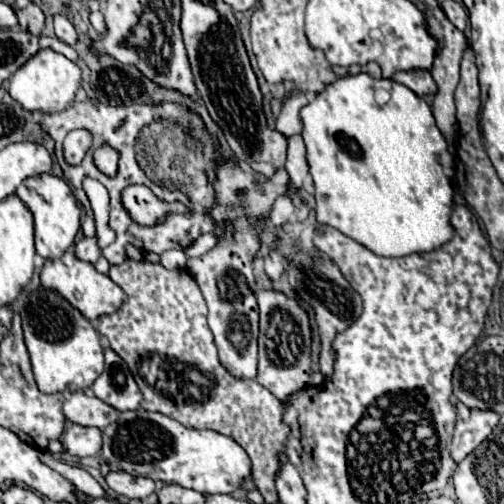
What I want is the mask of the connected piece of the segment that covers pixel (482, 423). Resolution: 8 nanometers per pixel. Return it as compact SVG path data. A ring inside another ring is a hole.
M473 409L469 421L457 421L451 443L451 457L455 463L461 463L473 449L477 449L499 423L499 413Z

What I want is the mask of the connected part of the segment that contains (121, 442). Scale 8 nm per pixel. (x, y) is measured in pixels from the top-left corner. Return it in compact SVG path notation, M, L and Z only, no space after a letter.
M143 409L119 413L119 419L103 429L101 459L111 471L125 471L133 477L149 477L163 483L177 483L203 495L233 493L251 473L247 453L231 441L231 437L223 437L215 431L187 429L161 413L147 413Z

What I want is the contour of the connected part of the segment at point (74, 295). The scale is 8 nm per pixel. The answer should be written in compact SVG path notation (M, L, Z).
M67 251L63 257L55 261L47 261L39 273L39 281L43 289L51 289L59 293L65 301L69 301L75 309L79 309L81 315L89 321L95 321L101 315L113 313L127 299L127 295L119 285L115 285L107 275L99 273L91 263L79 261L71 251Z

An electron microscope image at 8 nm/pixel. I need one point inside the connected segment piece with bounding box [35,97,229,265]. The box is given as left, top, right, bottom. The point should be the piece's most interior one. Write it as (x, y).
(176, 152)

